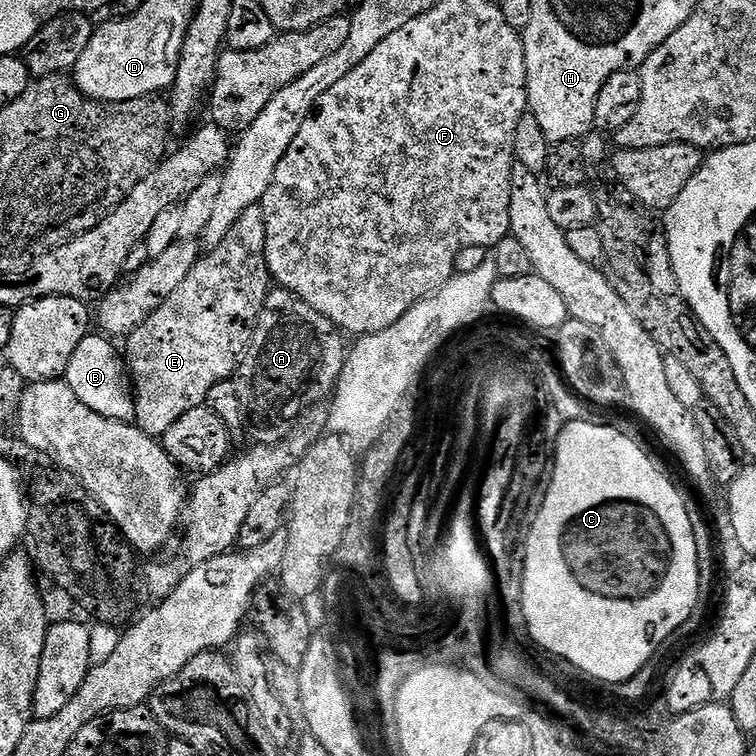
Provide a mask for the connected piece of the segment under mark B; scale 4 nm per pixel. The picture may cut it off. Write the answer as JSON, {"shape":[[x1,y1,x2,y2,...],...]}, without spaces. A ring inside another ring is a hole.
{"shape":[[89,334,78,344,71,356,71,362,64,375,65,383,76,394,84,406,94,410,99,416,114,421,131,424,135,421,135,406,132,383,123,357,114,348,109,337,102,334]]}

